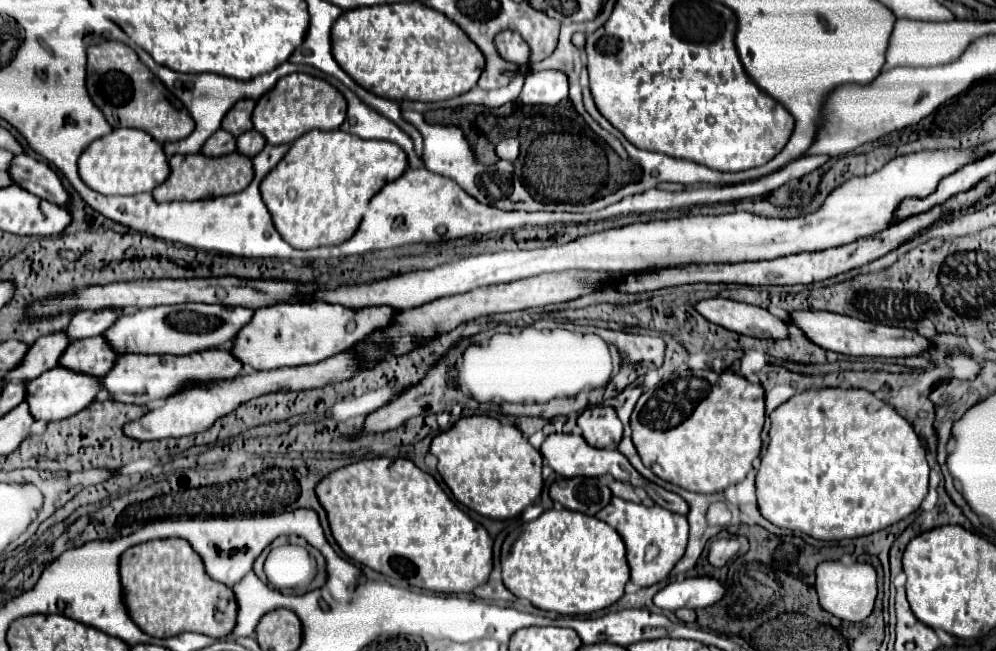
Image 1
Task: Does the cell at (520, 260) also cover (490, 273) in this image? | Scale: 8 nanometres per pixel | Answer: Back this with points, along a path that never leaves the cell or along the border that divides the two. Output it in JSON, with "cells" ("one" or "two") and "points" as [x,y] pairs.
{"cells":"one","points":[[489,269]]}

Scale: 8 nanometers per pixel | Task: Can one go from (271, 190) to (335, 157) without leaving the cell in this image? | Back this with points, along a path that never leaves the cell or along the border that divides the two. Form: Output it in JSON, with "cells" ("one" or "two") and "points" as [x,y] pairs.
{"cells":"one","points":[[311,183],[327,175],[334,157]]}

